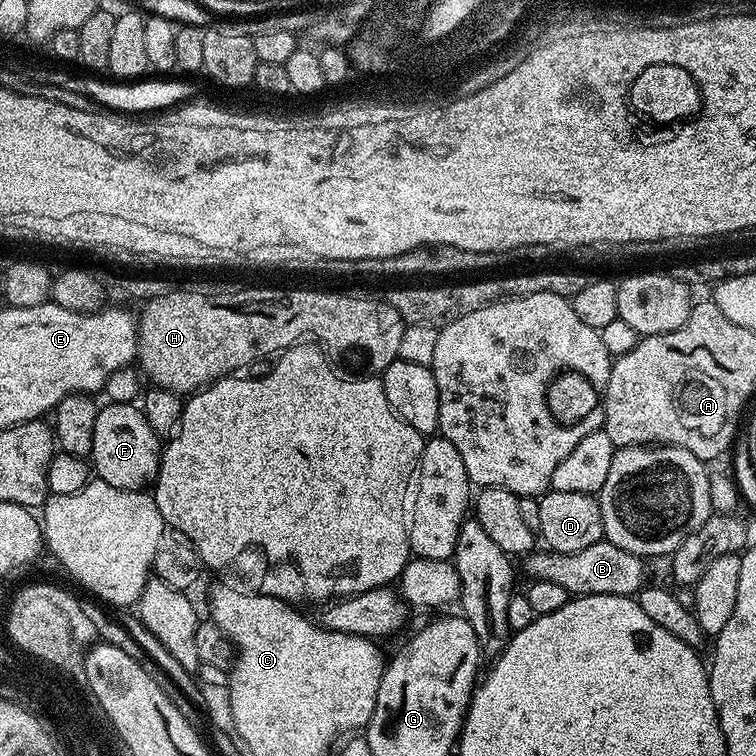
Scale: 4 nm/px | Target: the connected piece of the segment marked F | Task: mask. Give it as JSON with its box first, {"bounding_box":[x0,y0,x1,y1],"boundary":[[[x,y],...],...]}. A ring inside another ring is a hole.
{"bounding_box":[90,403,161,492],"boundary":[[[105,403],[97,411],[90,464],[95,475],[110,482],[110,486],[135,492],[147,489],[155,481],[156,472],[160,469],[161,451],[161,437],[156,435],[150,422],[146,422],[143,411],[135,403]]]}

